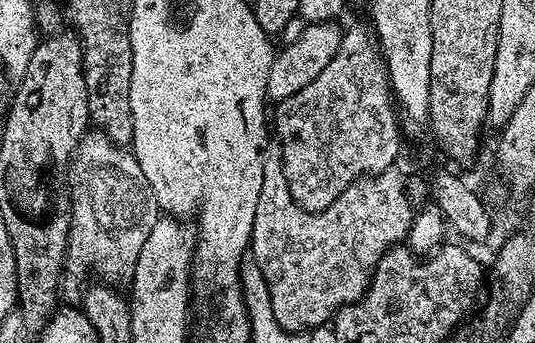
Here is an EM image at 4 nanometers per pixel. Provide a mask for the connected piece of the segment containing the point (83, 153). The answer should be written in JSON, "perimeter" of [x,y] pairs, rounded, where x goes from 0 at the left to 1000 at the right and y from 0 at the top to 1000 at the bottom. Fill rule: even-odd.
{"perimeter":[[[168,376],[151,402],[136,466],[125,499],[129,592],[136,621],[136,650],[129,656],[129,738],[121,755],[120,796],[151,810],[174,796],[176,813],[213,840],[247,825],[252,793],[252,758],[260,758],[260,732],[275,700],[282,665],[290,665],[297,633],[297,603],[267,490],[260,490],[254,461],[239,434],[206,408],[191,379]]]}

